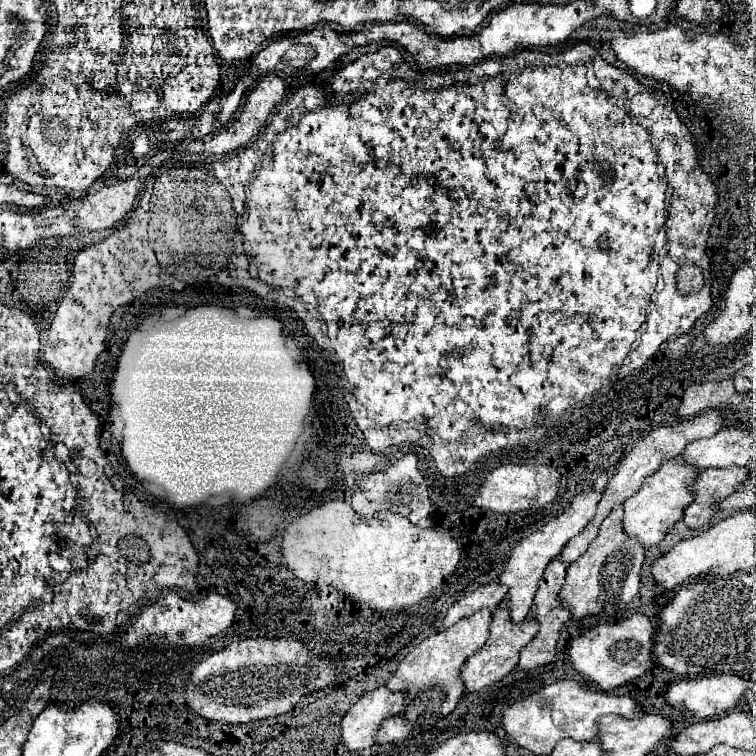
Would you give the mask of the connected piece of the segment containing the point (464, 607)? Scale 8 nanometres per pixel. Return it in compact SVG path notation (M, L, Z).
M494 579L492 583L486 583L482 587L478 587L474 593L470 593L464 599L456 601L448 609L446 619L444 619L444 627L452 627L454 623L458 623L458 619L468 617L468 615L476 613L482 607L496 609L496 605L504 599L504 593L506 593L506 585L502 585L498 579Z

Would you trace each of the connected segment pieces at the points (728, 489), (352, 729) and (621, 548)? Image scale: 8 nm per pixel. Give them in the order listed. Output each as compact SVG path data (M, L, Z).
M748 467L702 469L694 481L694 501L684 509L684 523L690 529L708 525L718 513L718 503L730 497L744 481L750 479Z
M378 687L366 693L342 719L342 741L350 751L362 751L374 745L374 733L386 717L402 709L404 693Z
M616 505L602 521L598 537L590 543L590 549L586 549L586 553L582 553L582 557L568 567L560 597L564 605L572 609L572 617L578 619L586 615L614 613L618 607L632 601L640 589L642 561L642 543L622 533L622 505Z

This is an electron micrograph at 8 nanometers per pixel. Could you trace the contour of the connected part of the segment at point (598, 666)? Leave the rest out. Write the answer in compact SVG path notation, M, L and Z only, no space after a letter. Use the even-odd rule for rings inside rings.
M634 613L632 617L622 619L620 623L598 623L586 631L582 631L568 645L568 659L572 667L590 683L600 687L602 691L612 691L634 677L644 675L654 667L652 657L652 635L654 627L646 615Z

